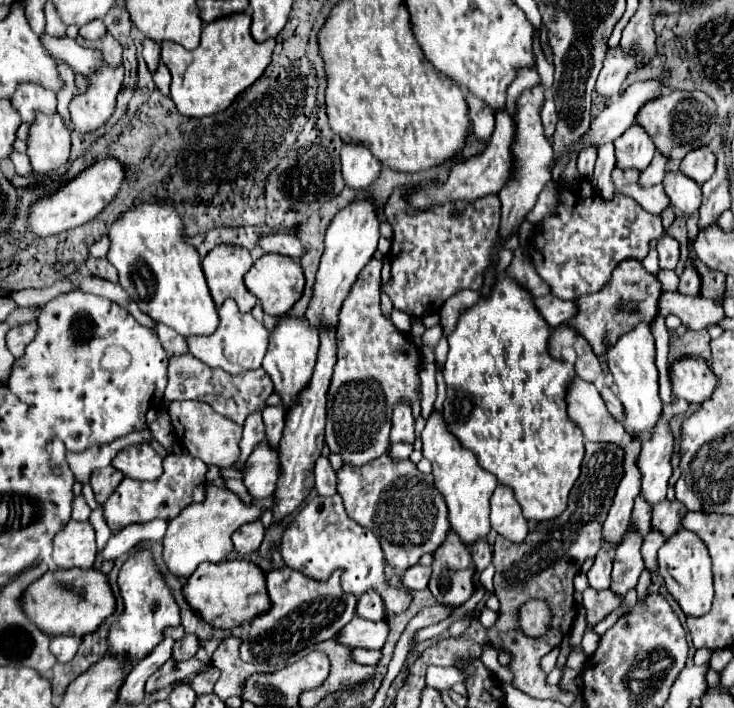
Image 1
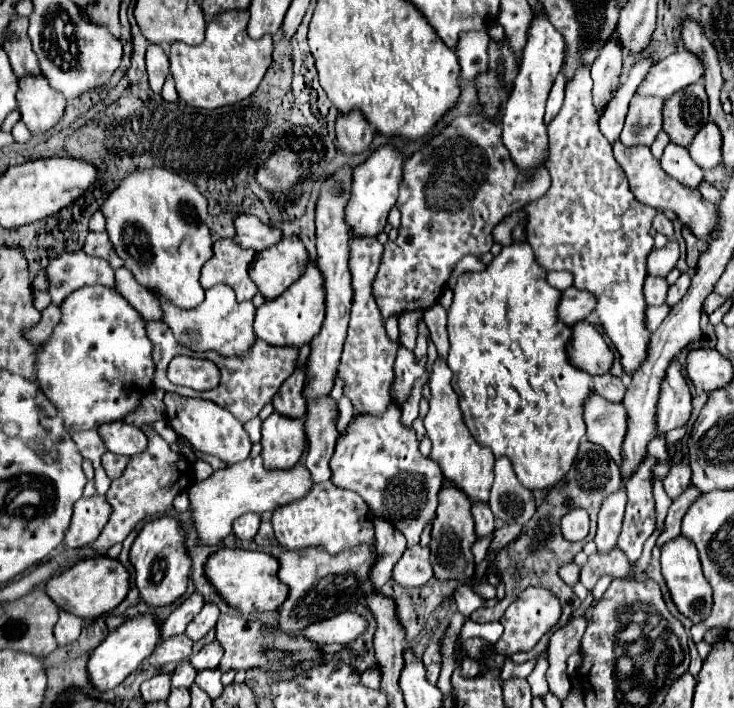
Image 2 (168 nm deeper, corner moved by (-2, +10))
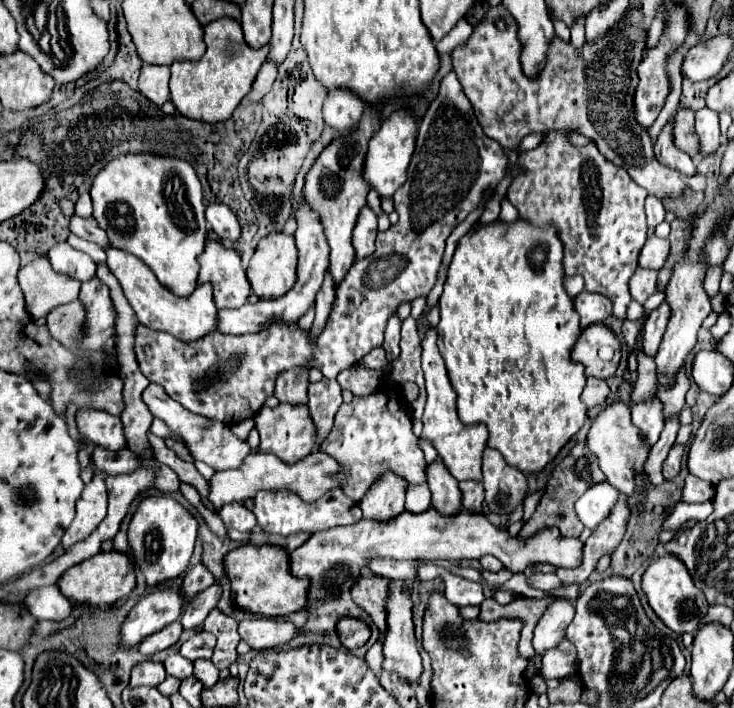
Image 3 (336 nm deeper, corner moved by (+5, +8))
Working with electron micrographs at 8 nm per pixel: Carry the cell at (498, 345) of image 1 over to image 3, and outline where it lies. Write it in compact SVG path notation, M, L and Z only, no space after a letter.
M517 220L513 224L505 224L505 222L493 222L493 224L485 224L477 230L467 232L455 250L455 256L451 260L449 266L449 274L445 280L445 290L439 298L439 310L441 310L441 322L437 326L439 332L439 350L441 356L445 360L447 372L449 372L449 380L457 392L457 410L459 410L459 418L465 426L473 426L473 424L485 424L489 430L489 440L487 446L495 448L503 454L505 462L515 466L519 472L523 474L535 474L541 472L549 462L553 462L557 458L557 454L561 452L561 448L571 440L571 436L575 436L579 432L579 428L585 422L585 414L587 414L587 406L581 400L581 392L585 388L585 374L583 374L583 366L581 364L573 364L571 362L571 348L575 346L577 338L579 338L579 316L573 310L573 300L567 296L565 288L563 288L563 244L557 238L555 228L551 226L531 226L525 220Z

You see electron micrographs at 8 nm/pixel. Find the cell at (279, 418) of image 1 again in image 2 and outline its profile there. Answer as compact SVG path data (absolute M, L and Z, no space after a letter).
M306 362L300 364L294 370L294 374L280 386L274 398L276 412L288 418L304 418L306 414L306 400L302 396L304 386L306 386Z

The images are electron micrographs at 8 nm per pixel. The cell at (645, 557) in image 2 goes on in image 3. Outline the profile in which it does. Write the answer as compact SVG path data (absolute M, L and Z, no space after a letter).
M679 502L673 508L673 514L667 516L667 520L663 524L663 530L679 530L689 520L701 522L711 510L713 510L711 502L701 502L701 504L685 504L685 502Z

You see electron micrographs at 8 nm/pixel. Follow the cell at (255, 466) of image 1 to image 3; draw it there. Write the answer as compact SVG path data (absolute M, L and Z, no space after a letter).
M279 404L277 408L261 408L255 416L255 426L261 436L261 452L271 452L279 460L285 460L285 464L293 464L299 458L313 452L315 446L315 426L309 418L307 406L291 406L291 404Z

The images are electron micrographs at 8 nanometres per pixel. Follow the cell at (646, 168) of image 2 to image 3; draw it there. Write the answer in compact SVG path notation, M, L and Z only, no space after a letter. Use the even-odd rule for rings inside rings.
M499 4L495 8L489 8L485 20L475 26L469 42L465 46L457 48L451 54L451 58L453 58L455 74L463 86L465 96L473 104L475 116L483 128L483 132L489 138L497 140L503 146L503 150L511 150L513 146L517 146L521 142L523 136L527 136L531 132L545 134L551 128L553 130L565 130L565 128L579 130L583 136L589 136L595 140L599 152L609 162L617 164L619 168L625 168L625 172L629 172L633 182L637 182L637 186L645 188L647 194L653 194L661 200L679 198L685 194L685 188L687 188L685 178L677 170L665 168L657 162L647 130L643 130L635 122L635 116L633 116L633 92L635 92L635 86L639 80L637 66L645 54L645 30L647 30L647 22L643 18L643 12L629 10L627 18L613 32L609 32L605 38L597 40L595 44L585 44L585 48L581 52L575 52L575 48L571 44L565 44L555 36L553 44L549 48L549 54L547 54L545 70L541 72L541 76L537 80L527 80L519 66L521 44L517 40L517 26L515 26L513 18L509 16L509 12ZM497 20L503 20L507 24L507 28L499 30L495 26Z

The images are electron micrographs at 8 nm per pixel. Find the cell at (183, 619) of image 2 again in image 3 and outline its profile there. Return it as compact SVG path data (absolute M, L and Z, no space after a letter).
M197 564L193 570L185 572L183 584L181 584L181 594L185 598L185 602L189 604L189 600L193 596L197 596L197 592L201 592L201 588L209 588L209 584L213 584L215 578L209 570L205 570L203 564Z

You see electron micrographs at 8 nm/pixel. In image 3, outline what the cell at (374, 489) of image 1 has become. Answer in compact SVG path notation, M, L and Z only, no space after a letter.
M381 388L369 396L355 396L349 404L341 404L333 430L319 450L337 460L337 482L341 484L341 490L357 502L365 496L365 490L385 472L401 476L401 480L409 482L409 486L427 482L423 450L419 448L417 436L411 430L411 418L407 406L401 402L399 390L395 394L391 388Z

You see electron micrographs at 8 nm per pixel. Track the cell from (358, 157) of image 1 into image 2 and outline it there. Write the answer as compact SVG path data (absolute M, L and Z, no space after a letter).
M352 110L348 114L338 114L336 138L338 138L338 146L344 152L358 154L358 152L366 150L372 142L372 136L374 136L374 128L370 126L370 122L364 118L364 114L360 110Z

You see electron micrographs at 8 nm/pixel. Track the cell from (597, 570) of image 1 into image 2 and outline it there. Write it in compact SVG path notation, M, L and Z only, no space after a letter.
M624 488L614 494L608 494L602 500L602 506L598 512L598 532L594 538L598 552L608 552L616 546L616 540L620 536L622 518L624 518L624 508L626 508Z

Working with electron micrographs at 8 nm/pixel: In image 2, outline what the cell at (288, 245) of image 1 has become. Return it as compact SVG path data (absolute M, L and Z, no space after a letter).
M238 214L234 218L234 228L236 228L234 240L240 242L242 248L252 248L254 252L264 250L282 238L282 232L278 228L270 228L250 214Z

